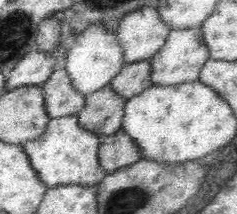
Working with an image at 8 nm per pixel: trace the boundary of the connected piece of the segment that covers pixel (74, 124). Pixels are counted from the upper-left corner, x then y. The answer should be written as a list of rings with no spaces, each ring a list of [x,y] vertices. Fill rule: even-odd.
[[[76,114],[50,118],[48,128],[37,139],[23,142],[22,145],[29,161],[32,162],[33,169],[49,188],[69,183],[93,186],[98,185],[108,174],[99,163],[100,140],[100,136],[80,126]]]

